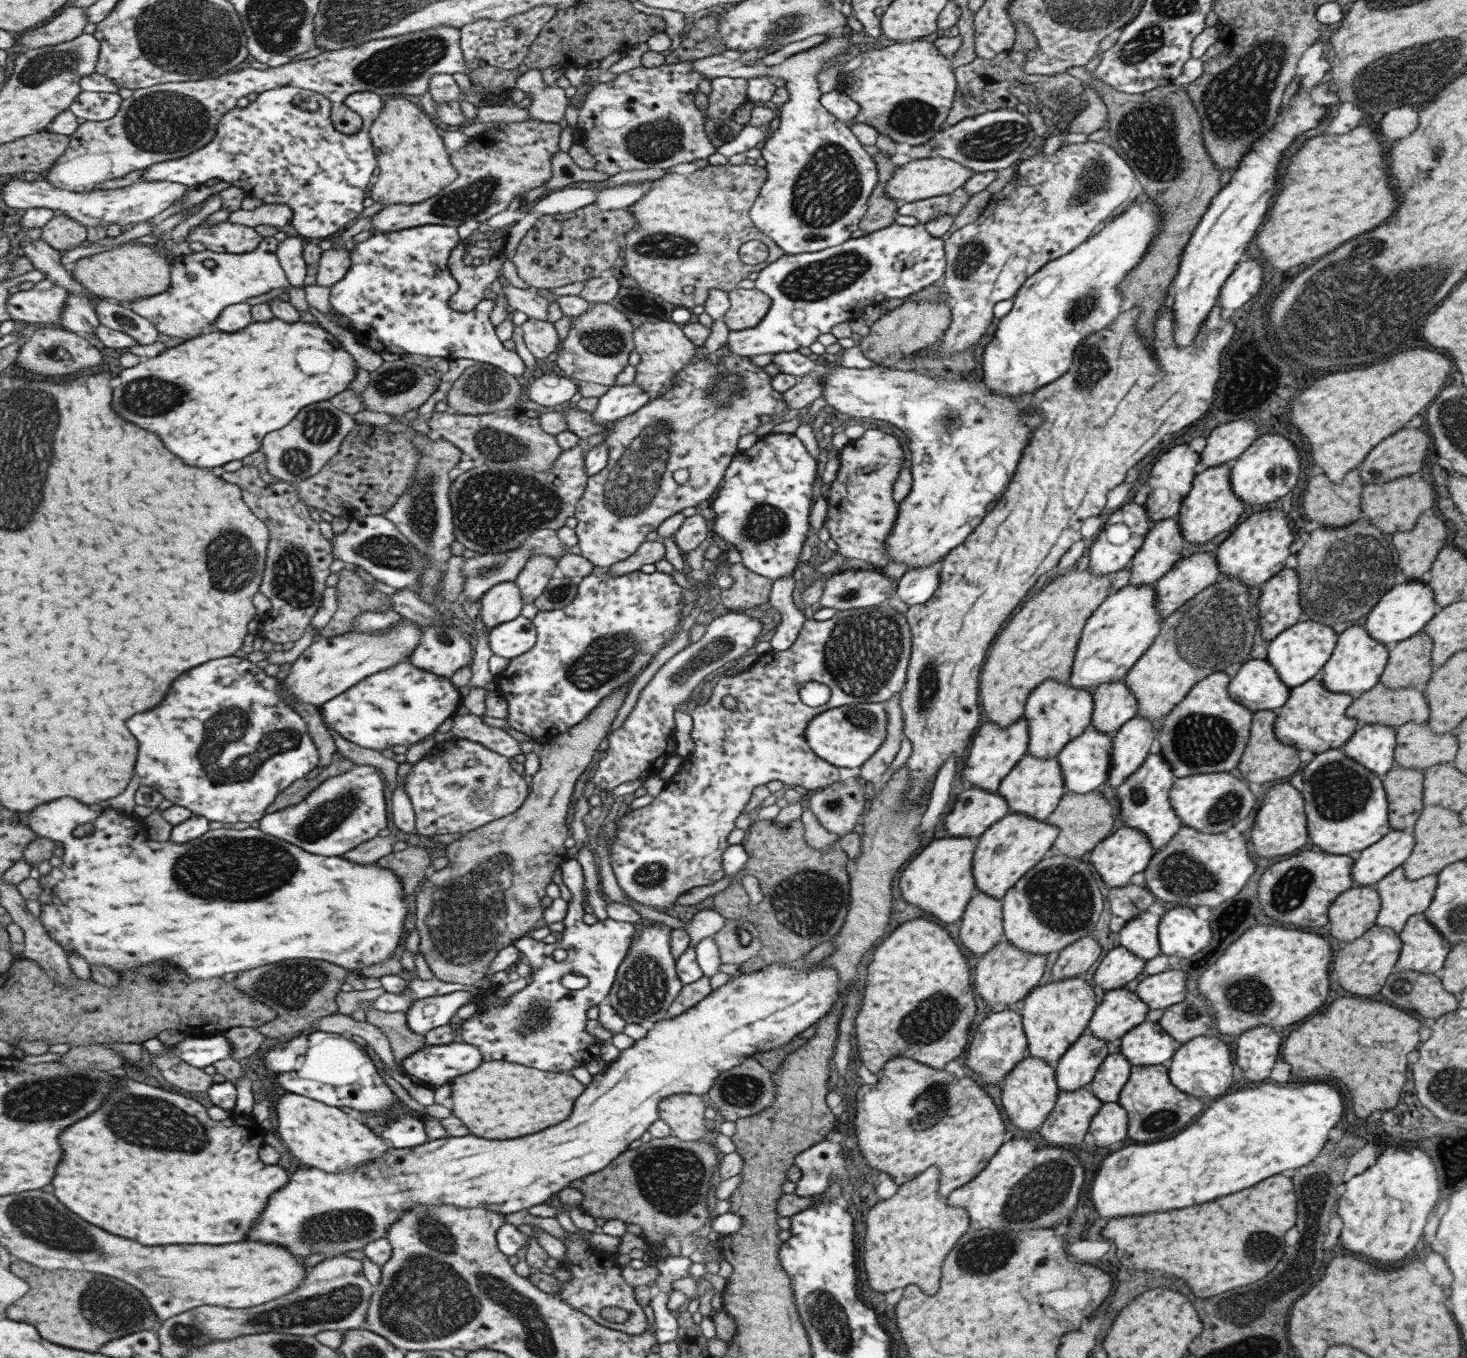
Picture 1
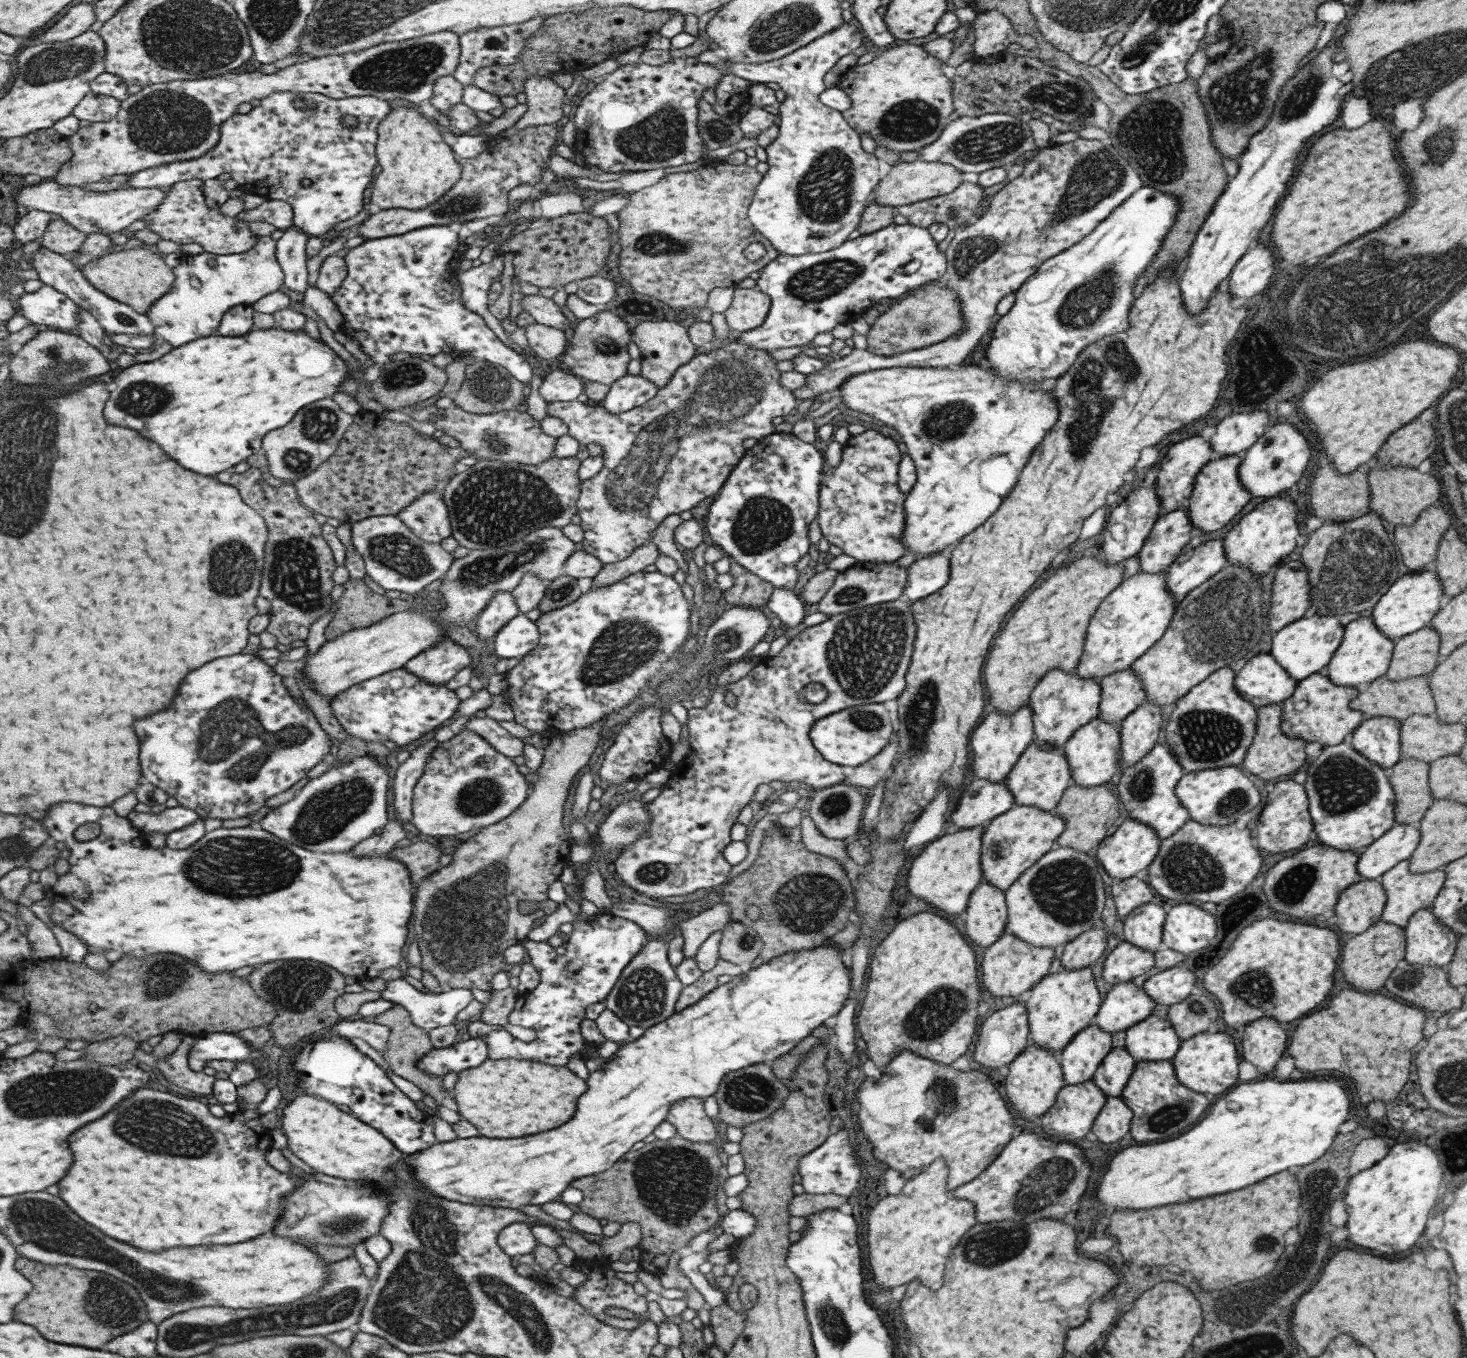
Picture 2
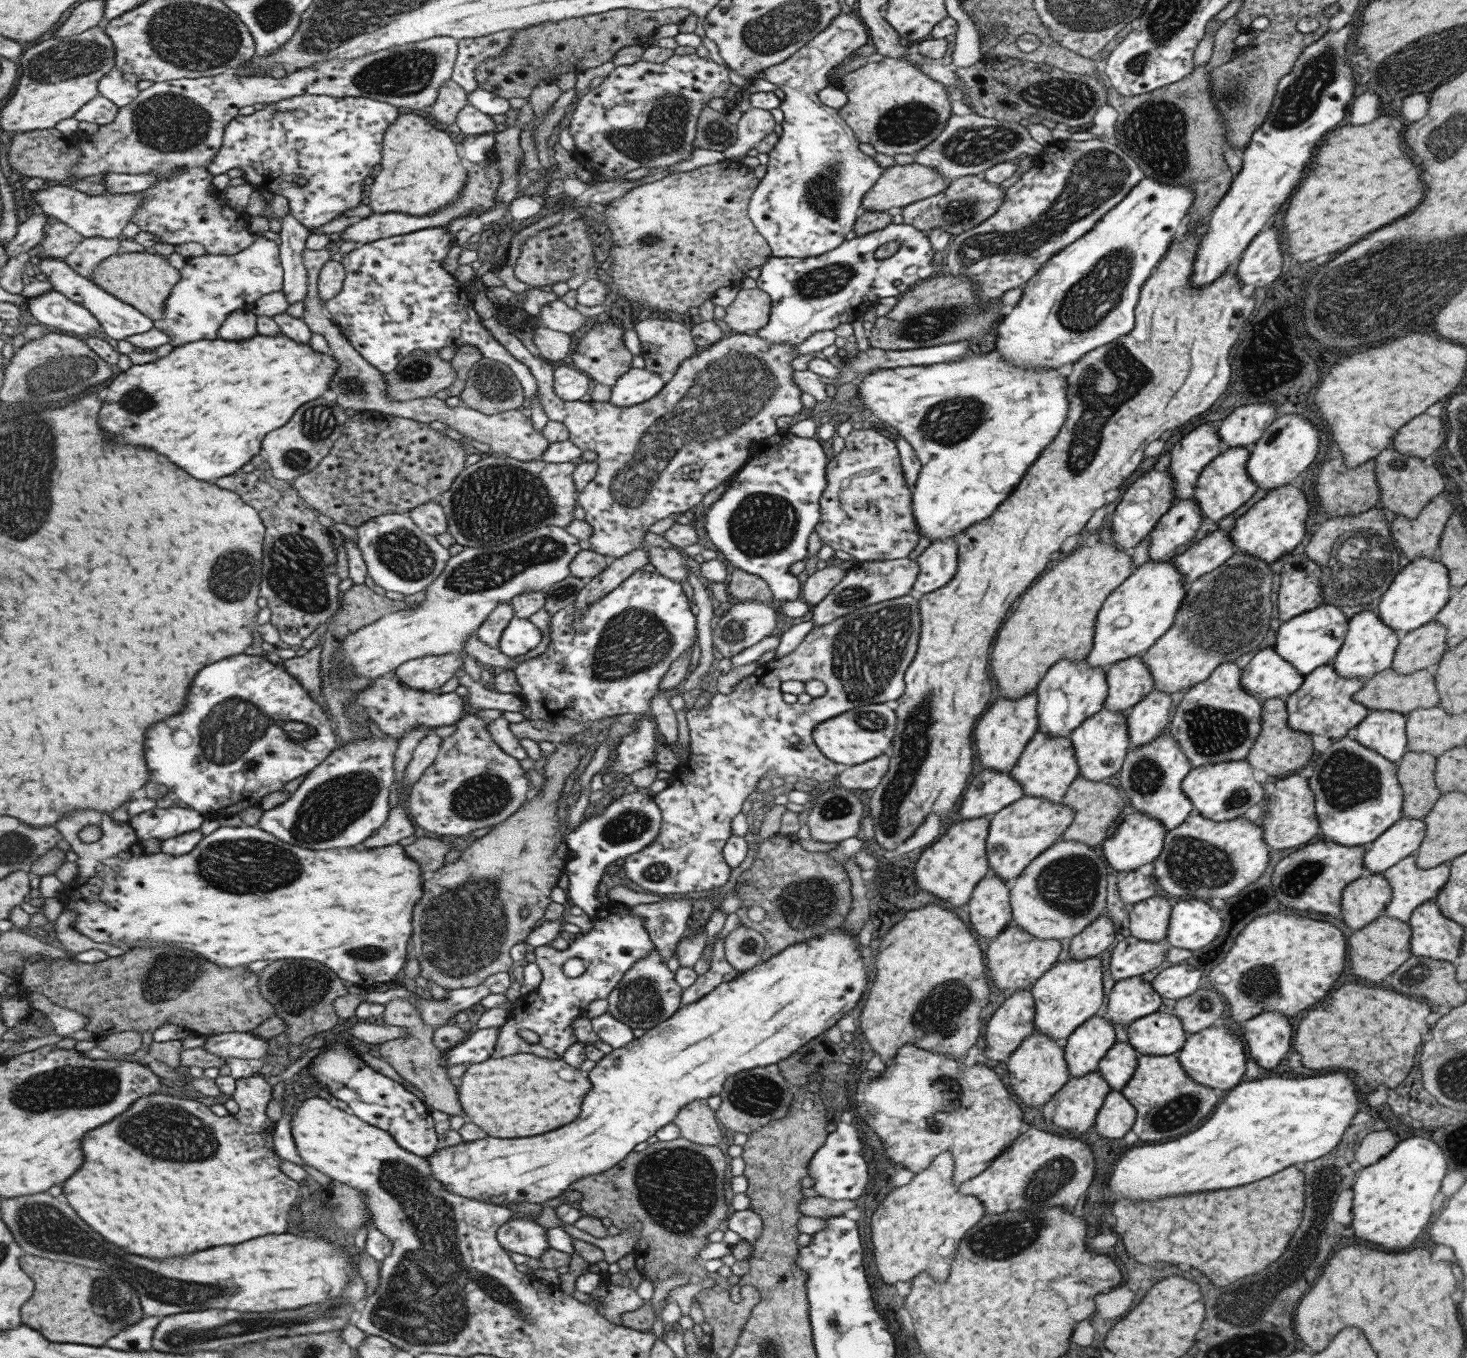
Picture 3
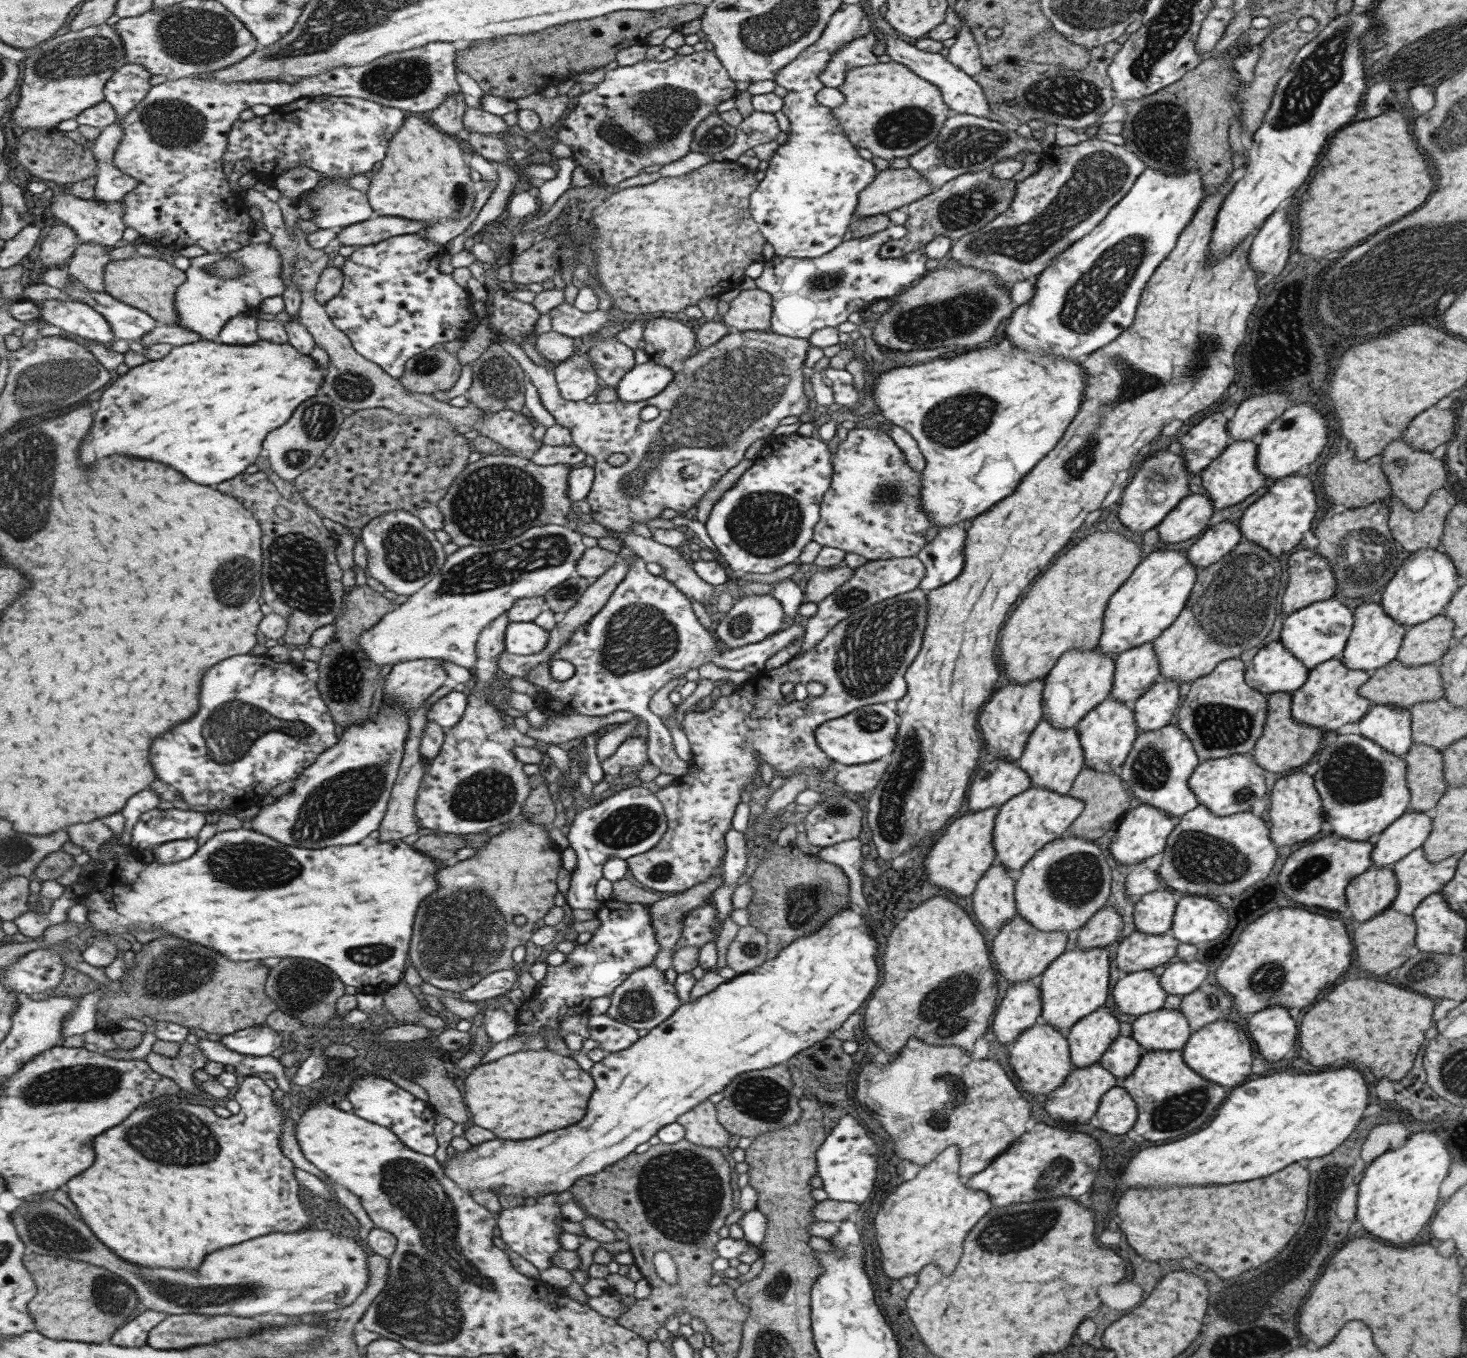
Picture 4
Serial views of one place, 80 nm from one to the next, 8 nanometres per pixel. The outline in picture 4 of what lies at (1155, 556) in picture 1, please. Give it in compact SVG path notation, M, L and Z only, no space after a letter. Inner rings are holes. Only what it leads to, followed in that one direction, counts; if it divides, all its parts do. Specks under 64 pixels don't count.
M1189 493L1155 526L1159 541L1161 544L1173 544L1189 540L1208 528L1214 514L1209 497Z

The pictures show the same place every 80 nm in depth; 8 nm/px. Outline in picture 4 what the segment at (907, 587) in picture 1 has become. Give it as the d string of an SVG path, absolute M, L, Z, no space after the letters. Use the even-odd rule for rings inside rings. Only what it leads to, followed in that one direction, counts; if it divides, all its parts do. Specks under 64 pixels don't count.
M971 520L957 522L939 530L933 540L917 552L916 557L925 567L925 576L919 581L918 588L925 592L933 590L961 574L965 562L965 530L969 528Z

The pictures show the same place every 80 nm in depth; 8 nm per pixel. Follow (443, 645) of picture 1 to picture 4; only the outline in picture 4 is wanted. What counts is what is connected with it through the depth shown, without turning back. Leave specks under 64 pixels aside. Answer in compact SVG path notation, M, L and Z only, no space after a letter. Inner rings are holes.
M419 659L392 667L385 677L377 720L345 728L338 743L293 782L289 793L279 796L275 803L261 807L252 820L243 822L243 827L305 848L351 846L379 830L388 813L391 790L400 776L409 734L409 711L425 704L437 688L450 683L443 661Z

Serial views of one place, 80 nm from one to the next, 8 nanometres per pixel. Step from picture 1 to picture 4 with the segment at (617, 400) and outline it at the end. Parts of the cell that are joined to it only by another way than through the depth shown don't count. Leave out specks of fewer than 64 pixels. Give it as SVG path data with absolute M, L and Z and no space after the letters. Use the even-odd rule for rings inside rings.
M649 359L629 369L613 389L621 402L646 401L671 382L674 370Z

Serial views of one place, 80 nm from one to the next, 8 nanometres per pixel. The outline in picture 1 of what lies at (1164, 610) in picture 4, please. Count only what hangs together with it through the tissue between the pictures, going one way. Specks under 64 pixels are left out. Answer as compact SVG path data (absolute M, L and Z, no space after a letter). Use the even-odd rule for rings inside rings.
M1127 584L1110 592L1083 625L1073 657L1068 684L1095 689L1102 682L1122 680L1125 673L1159 634L1163 618L1154 607L1154 584Z

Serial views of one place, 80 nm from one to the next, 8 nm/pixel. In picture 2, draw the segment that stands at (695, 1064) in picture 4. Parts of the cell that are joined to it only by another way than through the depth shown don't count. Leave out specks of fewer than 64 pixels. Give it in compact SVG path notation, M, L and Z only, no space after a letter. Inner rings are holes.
M824 941L819 946L808 948L807 950L798 950L797 952L786 952L781 956L777 956L766 962L765 964L756 966L755 968L745 967L743 971L733 977L731 982L720 984L715 989L712 989L707 995L703 996L698 1002L685 1009L669 1016L665 1021L657 1022L657 1025L646 1028L636 1039L624 1043L617 1049L609 1059L603 1060L599 1069L588 1074L586 1082L586 1089L581 1098L577 1098L577 1108L575 1114L569 1118L569 1122L553 1128L553 1130L545 1130L541 1134L533 1134L529 1138L507 1138L507 1140L497 1140L497 1138L457 1138L449 1142L440 1142L434 1144L431 1148L426 1148L421 1152L414 1152L407 1154L407 1158L413 1158L413 1162L409 1162L415 1168L415 1178L418 1180L420 1186L424 1186L426 1190L430 1190L433 1194L465 1204L473 1204L477 1206L491 1206L497 1208L509 1208L511 1210L518 1210L525 1204L543 1204L549 1201L558 1200L561 1192L569 1186L571 1181L576 1181L581 1177L588 1177L589 1175L597 1174L607 1170L622 1154L629 1151L629 1148L643 1140L645 1136L652 1133L655 1126L659 1126L661 1122L665 1122L665 1118L669 1114L669 1105L675 1101L680 1101L684 1098L695 1097L705 1099L706 1096L711 1096L716 1090L720 1080L733 1070L739 1070L747 1065L754 1065L757 1063L767 1063L787 1054L797 1042L801 1042L813 1028L817 1026L826 1025L832 1021L833 1017L841 1006L845 1004L845 1000L849 998L849 982L851 980L850 967L844 965L843 956L835 949L825 945Z

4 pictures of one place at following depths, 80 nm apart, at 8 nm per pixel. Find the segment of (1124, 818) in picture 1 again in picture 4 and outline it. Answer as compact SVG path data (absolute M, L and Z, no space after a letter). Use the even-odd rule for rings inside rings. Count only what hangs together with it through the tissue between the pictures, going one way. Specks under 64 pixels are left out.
M1166 724L1157 730L1138 733L1117 774L1137 802L1155 806L1176 820L1198 805L1196 796L1189 790L1188 780L1199 763L1185 734L1176 725Z

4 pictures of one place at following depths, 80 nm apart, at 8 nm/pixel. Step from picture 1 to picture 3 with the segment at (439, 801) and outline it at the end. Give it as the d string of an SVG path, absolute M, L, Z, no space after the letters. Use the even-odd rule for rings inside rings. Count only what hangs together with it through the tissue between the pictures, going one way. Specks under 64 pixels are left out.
M468 710L466 715L455 724L457 729L452 733L451 736L444 739L441 750L437 755L436 761L426 770L425 775L421 777L417 783L414 784L412 791L410 792L410 816L421 828L438 835L453 835L453 836L465 836L465 834L471 834L473 830L477 828L485 828L485 826L492 827L493 825L499 824L503 820L511 817L517 809L523 804L523 798L525 798L525 792L527 792L527 780L523 780L523 770L519 768L517 764L518 760L515 760L512 756L505 754L498 746L491 740L490 734L486 731L486 724L489 719L481 719L471 715L471 710ZM421 837L407 845L405 850L407 850L409 858L413 858L421 864L423 872L437 872L439 868L446 865L446 856L453 850L453 845L445 842L443 838Z

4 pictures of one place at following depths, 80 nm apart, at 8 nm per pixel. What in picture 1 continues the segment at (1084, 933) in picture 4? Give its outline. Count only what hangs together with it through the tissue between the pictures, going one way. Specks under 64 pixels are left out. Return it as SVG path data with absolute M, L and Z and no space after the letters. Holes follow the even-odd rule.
M1092 934L1078 938L1068 944L1057 954L1057 959L1051 966L1051 981L1063 981L1085 972L1100 953L1100 946Z

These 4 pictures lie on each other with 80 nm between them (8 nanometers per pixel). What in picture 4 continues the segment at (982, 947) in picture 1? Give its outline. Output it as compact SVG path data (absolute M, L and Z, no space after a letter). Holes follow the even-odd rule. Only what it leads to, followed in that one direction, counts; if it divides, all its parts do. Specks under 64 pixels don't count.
M993 863L977 881L971 896L971 912L983 930L997 930L1016 914L1014 903L1015 874L1006 870L1000 863Z

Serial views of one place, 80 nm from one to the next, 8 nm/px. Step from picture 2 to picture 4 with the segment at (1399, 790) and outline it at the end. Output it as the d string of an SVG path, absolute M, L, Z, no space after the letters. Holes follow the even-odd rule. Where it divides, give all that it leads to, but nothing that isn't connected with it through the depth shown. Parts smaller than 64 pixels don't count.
M1412 744L1403 759L1405 784L1410 796L1407 811L1430 813L1447 788L1442 751L1424 744Z

